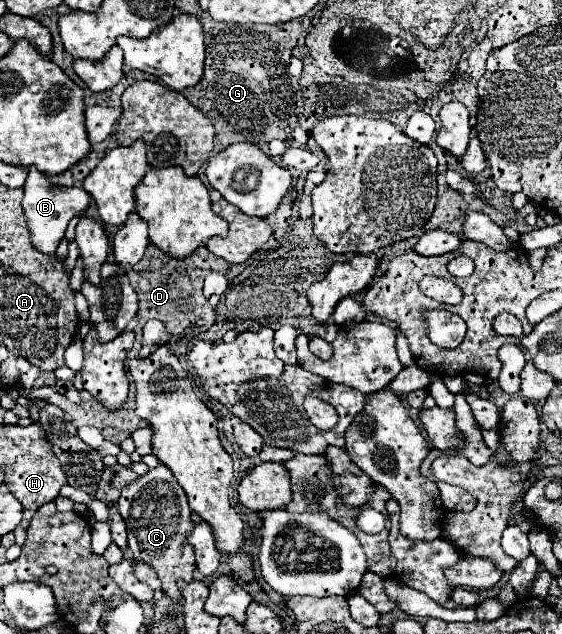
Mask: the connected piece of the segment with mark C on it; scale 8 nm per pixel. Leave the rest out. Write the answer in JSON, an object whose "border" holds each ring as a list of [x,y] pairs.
{"border":[[[163,464],[149,470],[145,476],[137,478],[133,484],[123,488],[119,498],[119,514],[123,516],[129,532],[129,548],[133,558],[155,568],[161,590],[175,602],[183,604],[183,596],[177,588],[177,580],[191,582],[195,570],[195,554],[187,544],[187,534],[193,528],[191,510],[183,488],[179,488],[175,476],[167,472]]]}

